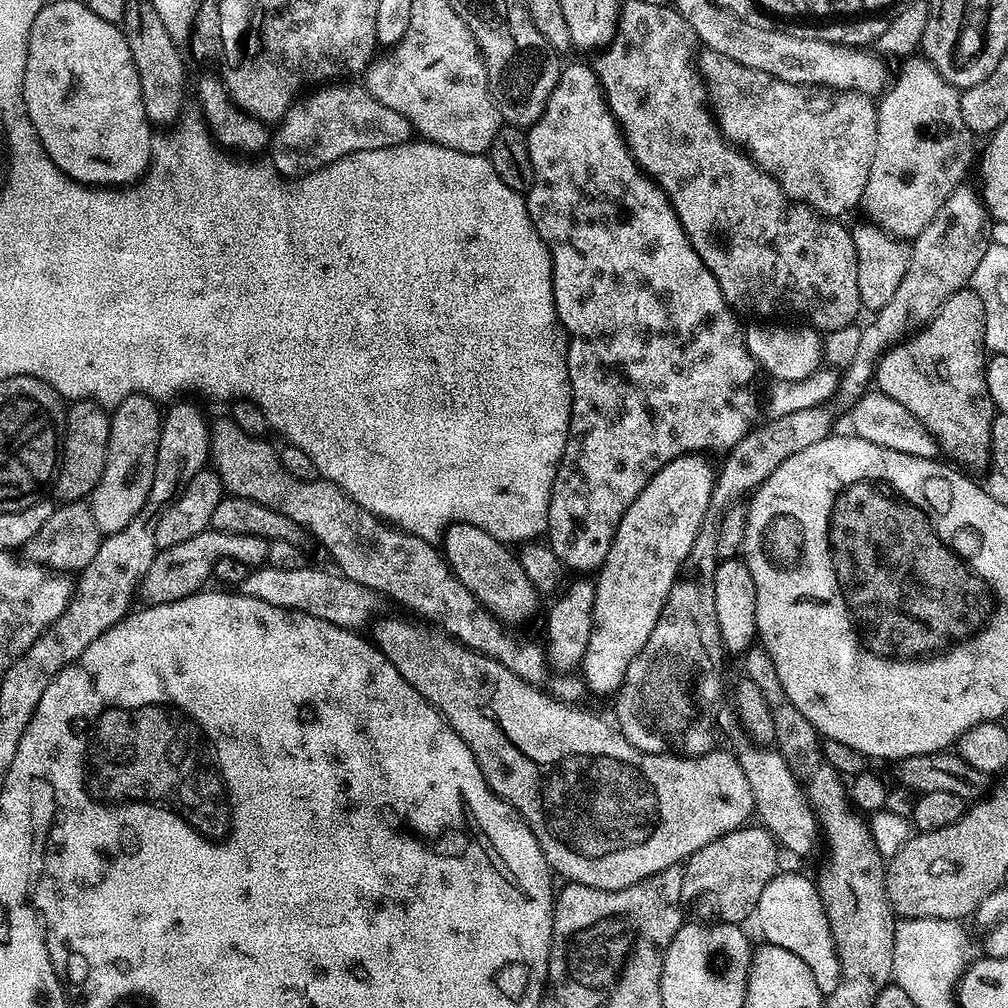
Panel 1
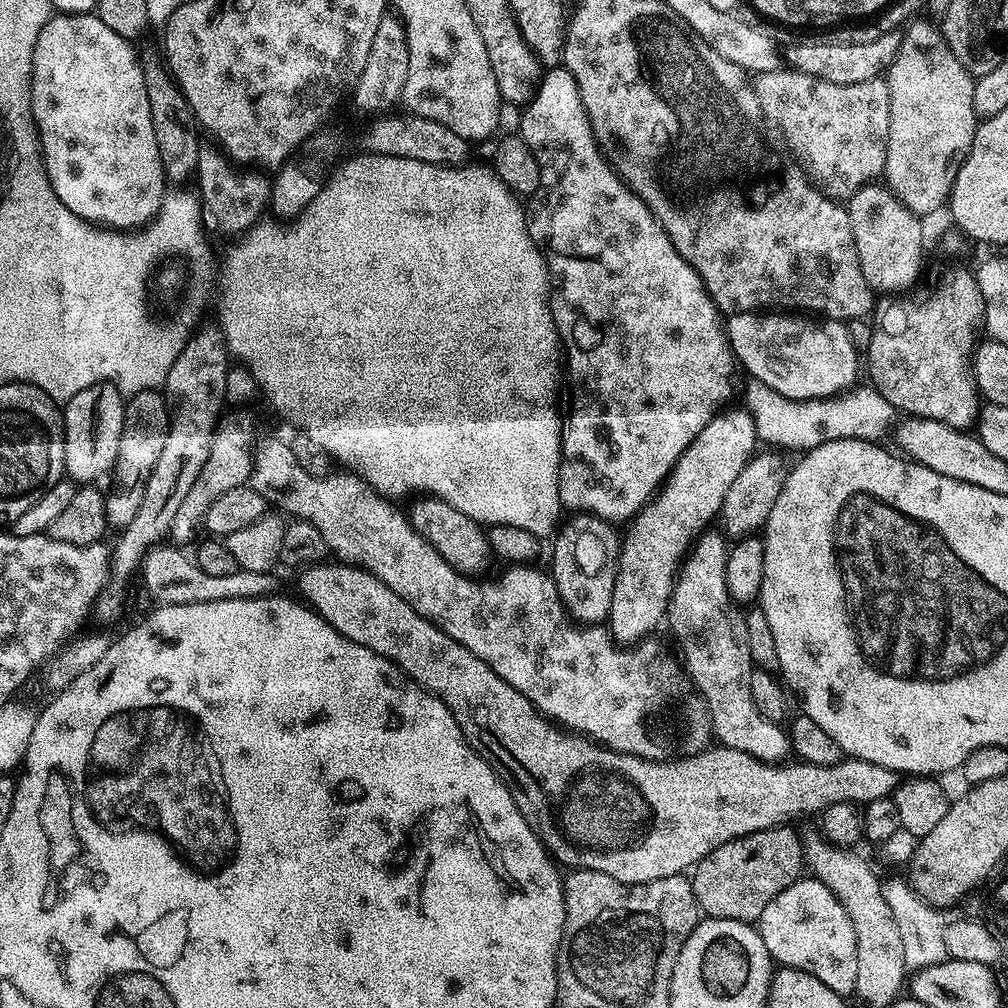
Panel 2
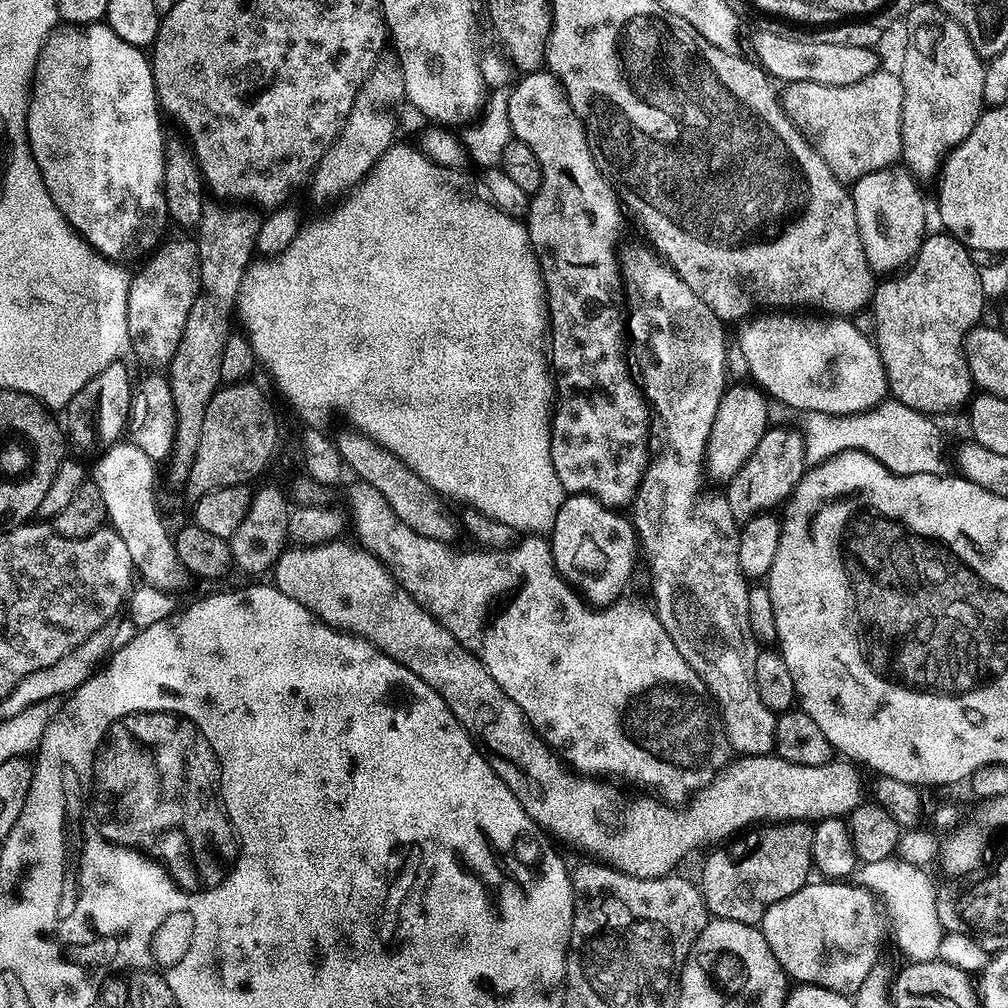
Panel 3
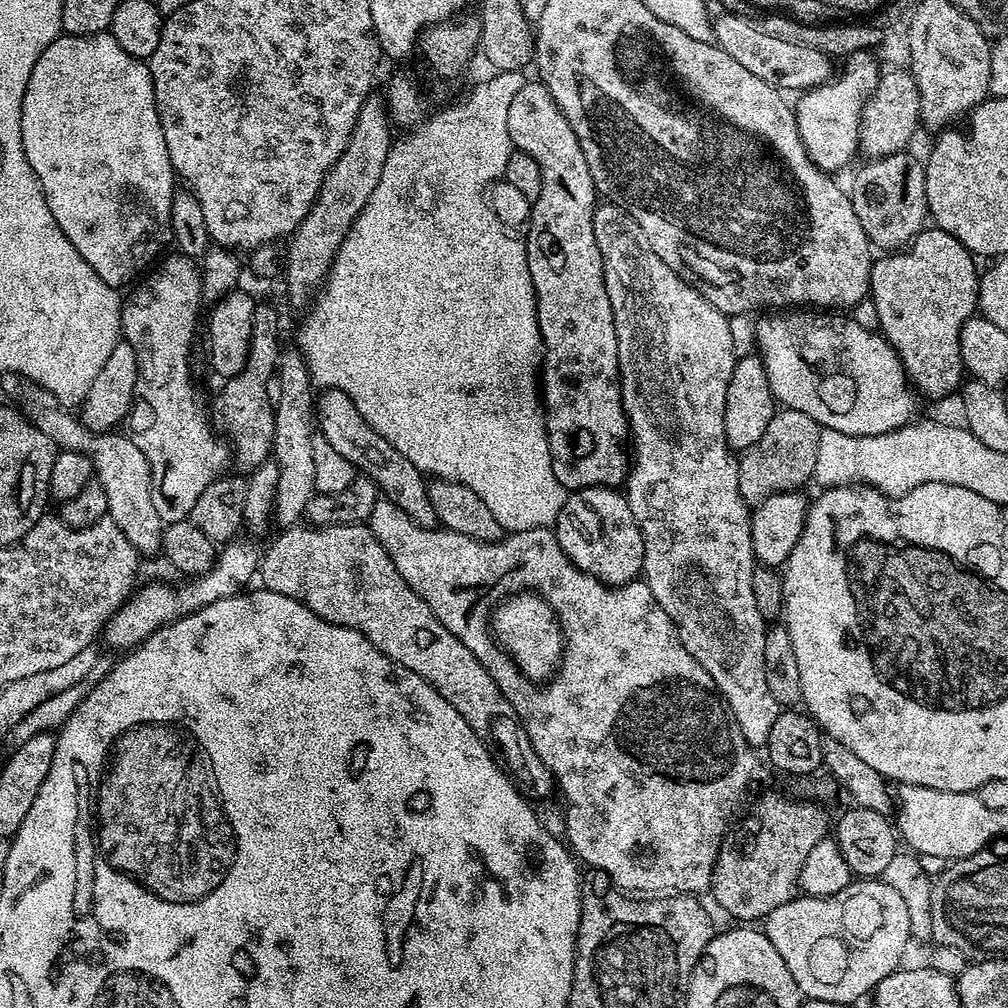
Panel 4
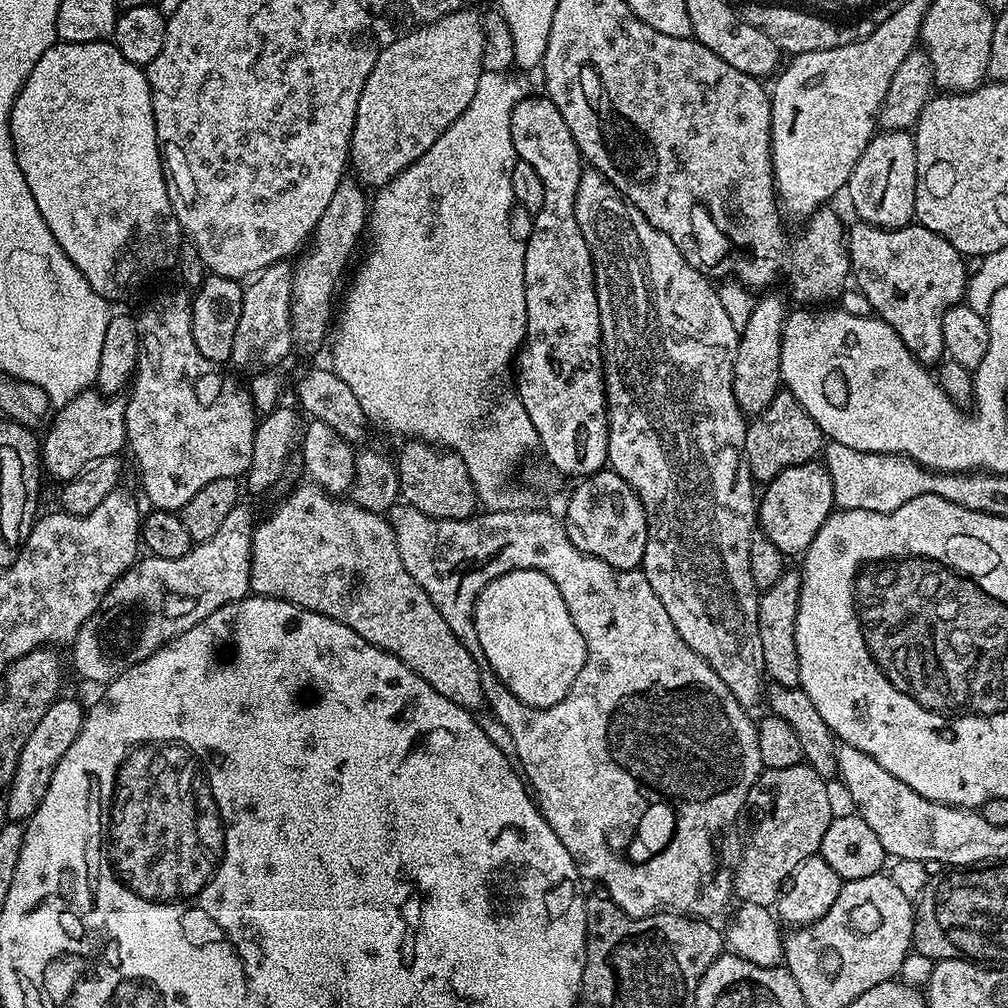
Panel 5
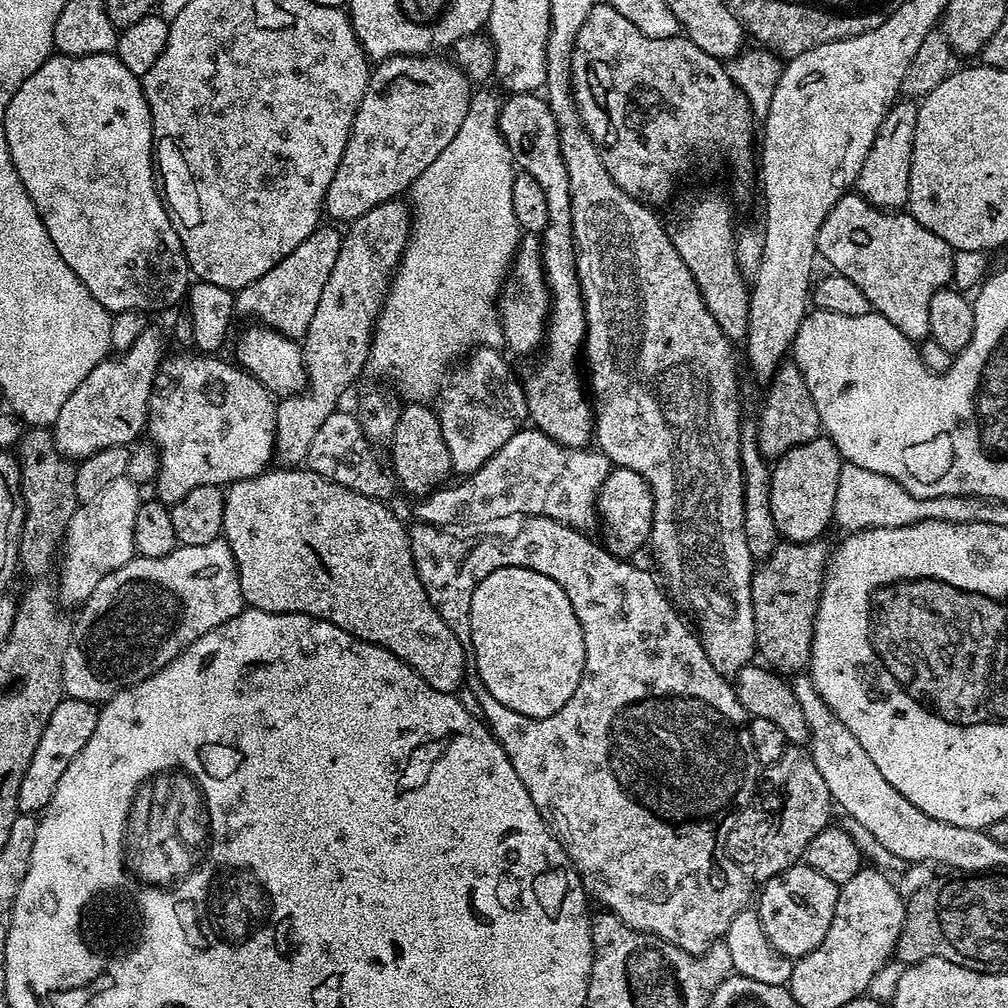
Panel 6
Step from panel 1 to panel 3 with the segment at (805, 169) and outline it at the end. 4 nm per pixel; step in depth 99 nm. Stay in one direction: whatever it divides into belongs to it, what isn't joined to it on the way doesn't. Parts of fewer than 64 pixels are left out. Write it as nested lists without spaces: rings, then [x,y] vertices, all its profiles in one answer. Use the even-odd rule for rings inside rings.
[[[887,70],[870,74],[854,86],[794,82],[782,88],[784,113],[845,186],[880,168],[893,167],[901,159],[903,101],[899,75]]]

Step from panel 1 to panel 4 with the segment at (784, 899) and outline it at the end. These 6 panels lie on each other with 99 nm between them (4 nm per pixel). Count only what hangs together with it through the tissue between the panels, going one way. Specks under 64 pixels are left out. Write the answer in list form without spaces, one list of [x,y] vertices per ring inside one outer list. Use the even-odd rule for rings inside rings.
[[[864,878],[848,885],[833,896],[797,895],[790,902],[778,906],[766,917],[762,930],[774,942],[774,950],[782,954],[786,970],[790,970],[794,982],[798,982],[801,997],[822,1002],[838,1002],[848,1006],[864,995],[875,993],[878,982],[901,967],[908,940],[913,939],[910,916],[906,914],[906,902],[894,886],[880,878]]]

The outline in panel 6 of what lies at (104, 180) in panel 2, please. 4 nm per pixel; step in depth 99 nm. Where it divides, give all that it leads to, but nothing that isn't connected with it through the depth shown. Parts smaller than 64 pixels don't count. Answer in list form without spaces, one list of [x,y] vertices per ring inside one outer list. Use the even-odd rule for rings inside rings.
[[[113,53],[86,54],[85,56],[62,56],[53,54],[47,62],[38,66],[22,86],[10,98],[6,106],[6,146],[10,146],[10,158],[14,162],[14,170],[18,170],[18,178],[22,178],[22,186],[26,186],[26,194],[34,202],[42,222],[46,226],[46,234],[50,234],[50,242],[58,246],[58,254],[62,254],[62,262],[78,274],[80,281],[102,302],[102,306],[115,314],[126,310],[149,310],[148,308],[172,308],[183,301],[190,287],[188,259],[182,250],[182,242],[178,238],[178,230],[172,223],[171,215],[165,205],[161,189],[158,187],[158,176],[154,171],[154,145],[152,142],[152,115],[150,106],[144,97],[144,86],[141,77],[136,76]]]

